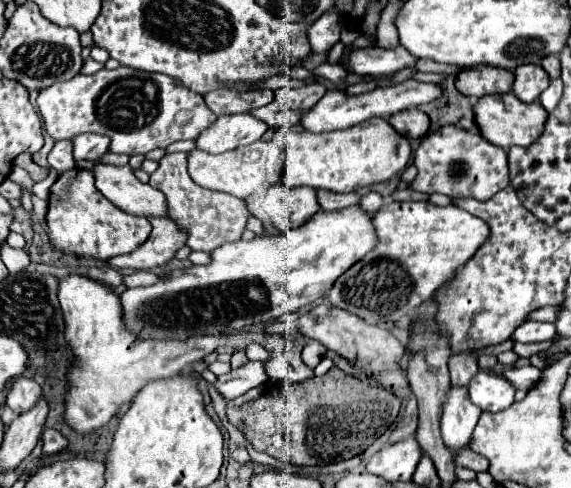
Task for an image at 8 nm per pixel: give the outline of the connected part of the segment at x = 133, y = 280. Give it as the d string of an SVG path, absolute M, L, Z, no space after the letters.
M136 271L136 273L126 273L122 283L126 287L138 287L138 285L150 285L150 283L156 283L158 281L158 275L150 273L150 271Z

